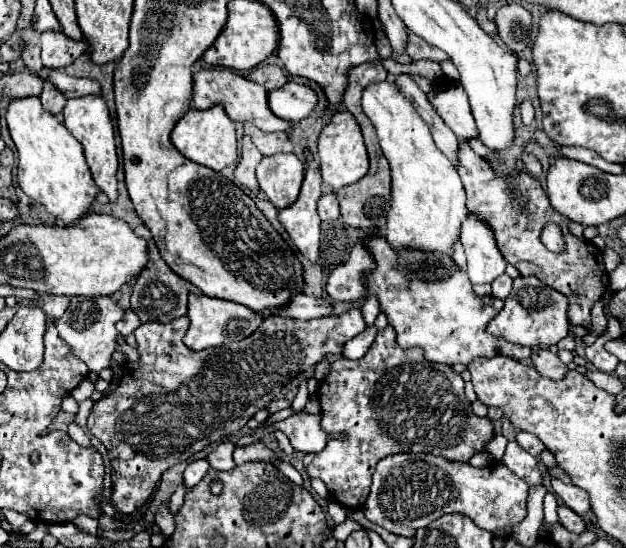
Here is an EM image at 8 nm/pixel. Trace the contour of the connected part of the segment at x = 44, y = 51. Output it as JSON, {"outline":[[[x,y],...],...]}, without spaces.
{"outline":[[[61,30],[41,34],[41,60],[49,68],[69,66],[77,56],[87,50],[87,40],[71,40]]]}

